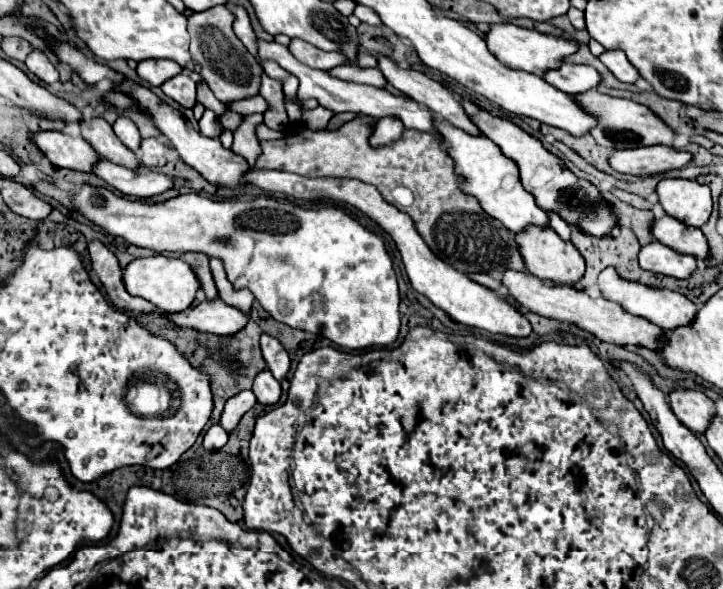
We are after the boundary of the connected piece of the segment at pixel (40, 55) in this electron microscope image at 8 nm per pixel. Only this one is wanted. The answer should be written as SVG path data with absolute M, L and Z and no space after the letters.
M32 51L28 57L26 57L26 67L36 75L36 77L40 77L42 81L46 81L48 85L50 83L54 83L54 81L58 81L58 71L56 71L56 67L50 63L50 59L46 57L46 53L44 51Z

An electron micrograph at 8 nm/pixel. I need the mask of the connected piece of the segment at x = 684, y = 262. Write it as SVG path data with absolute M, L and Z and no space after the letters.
M652 241L640 249L638 255L640 267L664 275L672 275L678 279L686 279L696 271L696 259L676 253L674 249L668 249L668 245L662 245L660 241Z

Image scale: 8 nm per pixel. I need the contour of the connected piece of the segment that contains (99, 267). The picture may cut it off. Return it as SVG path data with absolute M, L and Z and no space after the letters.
M90 241L88 243L88 253L92 259L92 269L96 271L96 275L100 277L108 297L112 299L112 303L124 311L142 311L142 313L154 313L158 311L156 305L148 303L146 299L140 297L132 297L122 283L122 269L118 265L118 259L112 251L106 249L106 245L102 245L100 241Z

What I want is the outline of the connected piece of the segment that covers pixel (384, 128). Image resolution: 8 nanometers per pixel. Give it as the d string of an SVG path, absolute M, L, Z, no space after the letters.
M382 117L374 121L374 131L368 137L368 143L372 147L382 147L382 145L390 145L394 141L400 139L404 131L404 123L398 117Z

